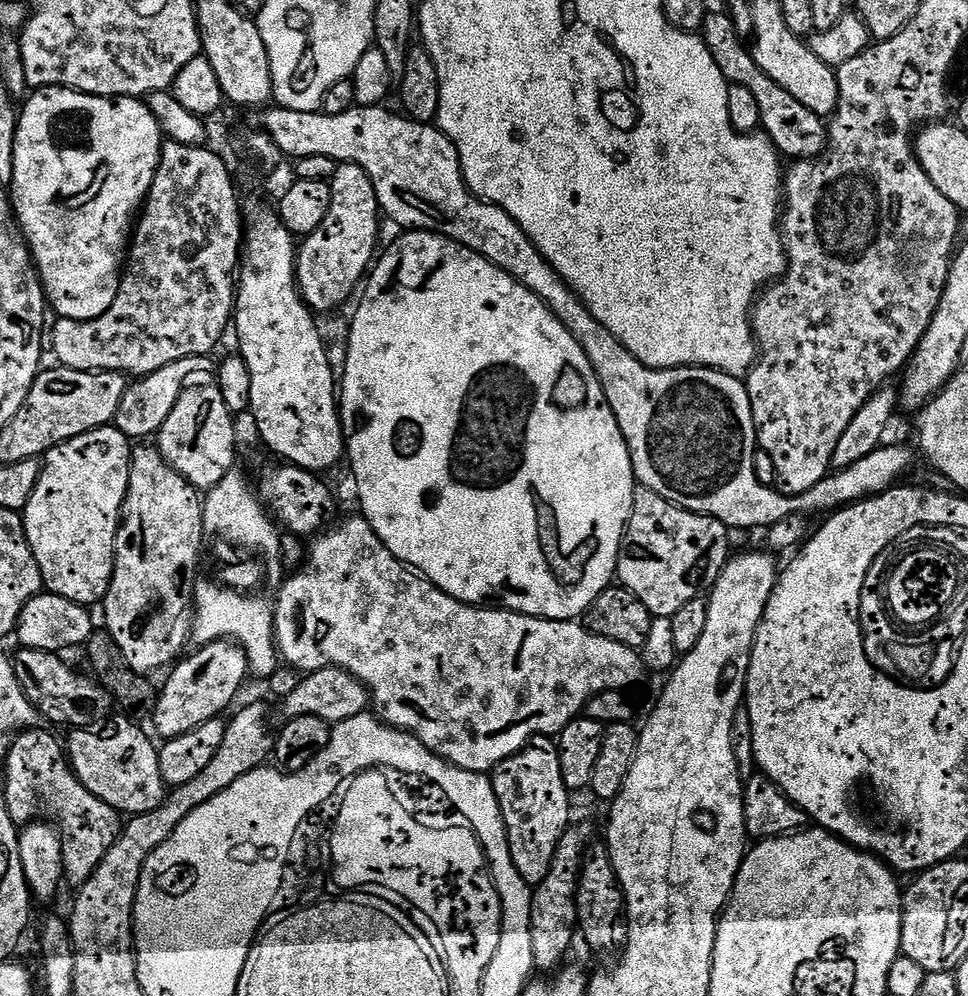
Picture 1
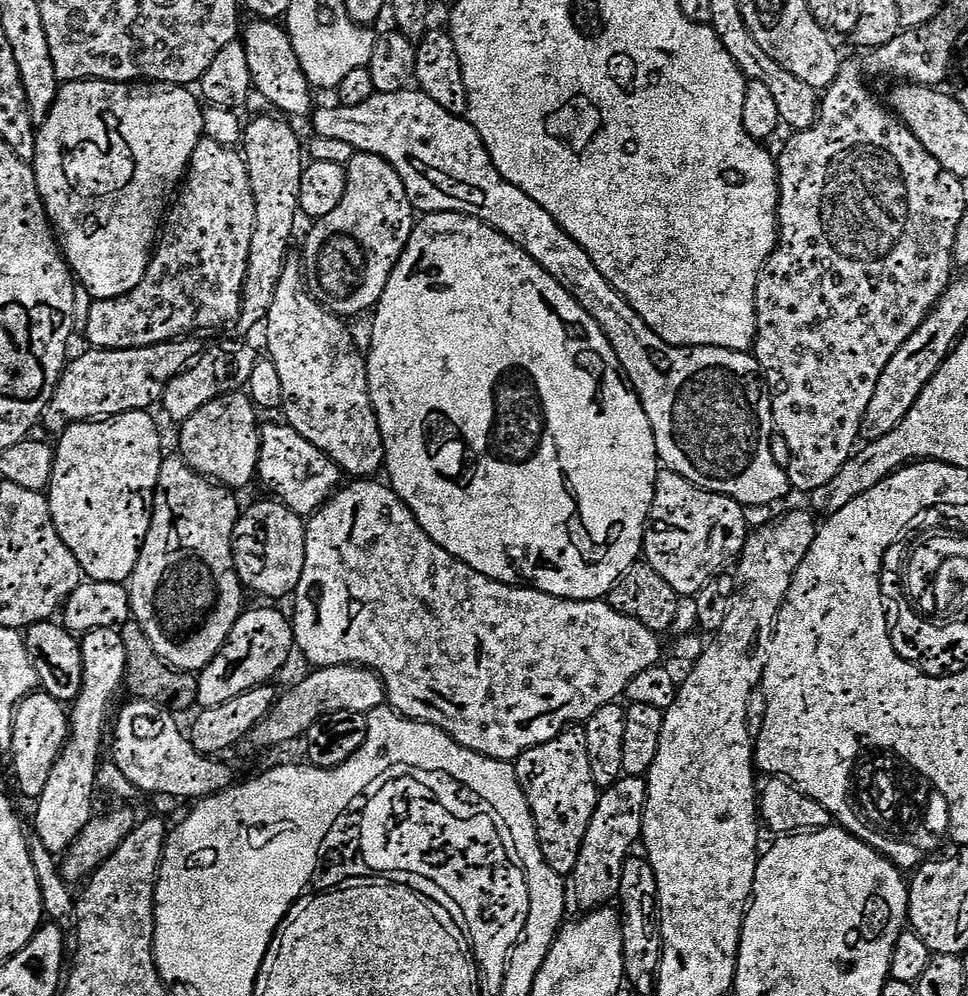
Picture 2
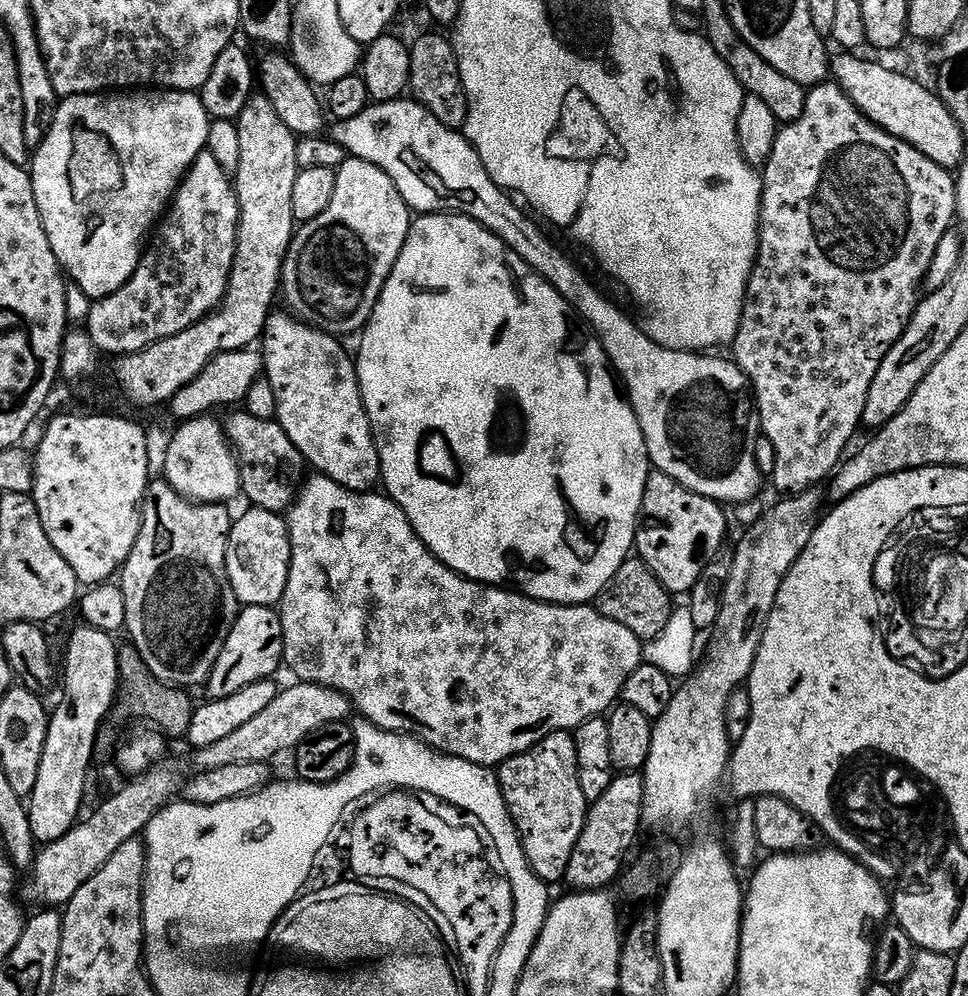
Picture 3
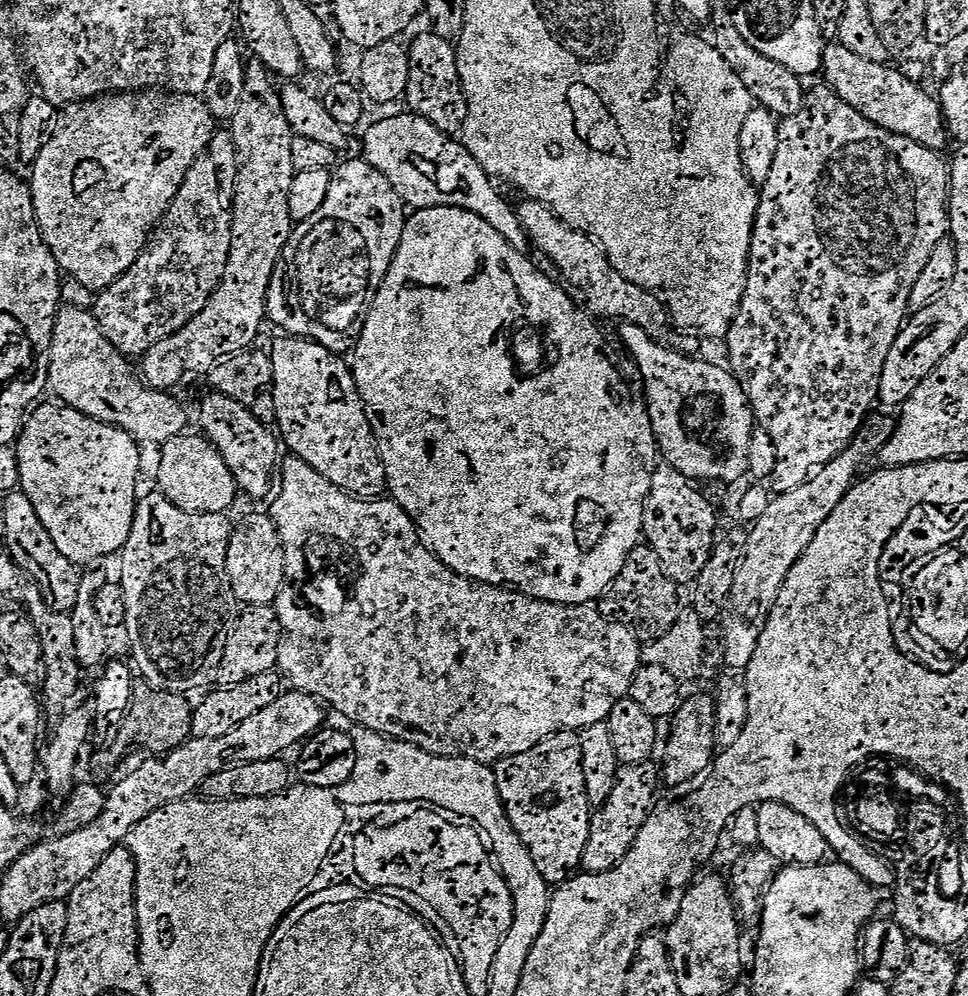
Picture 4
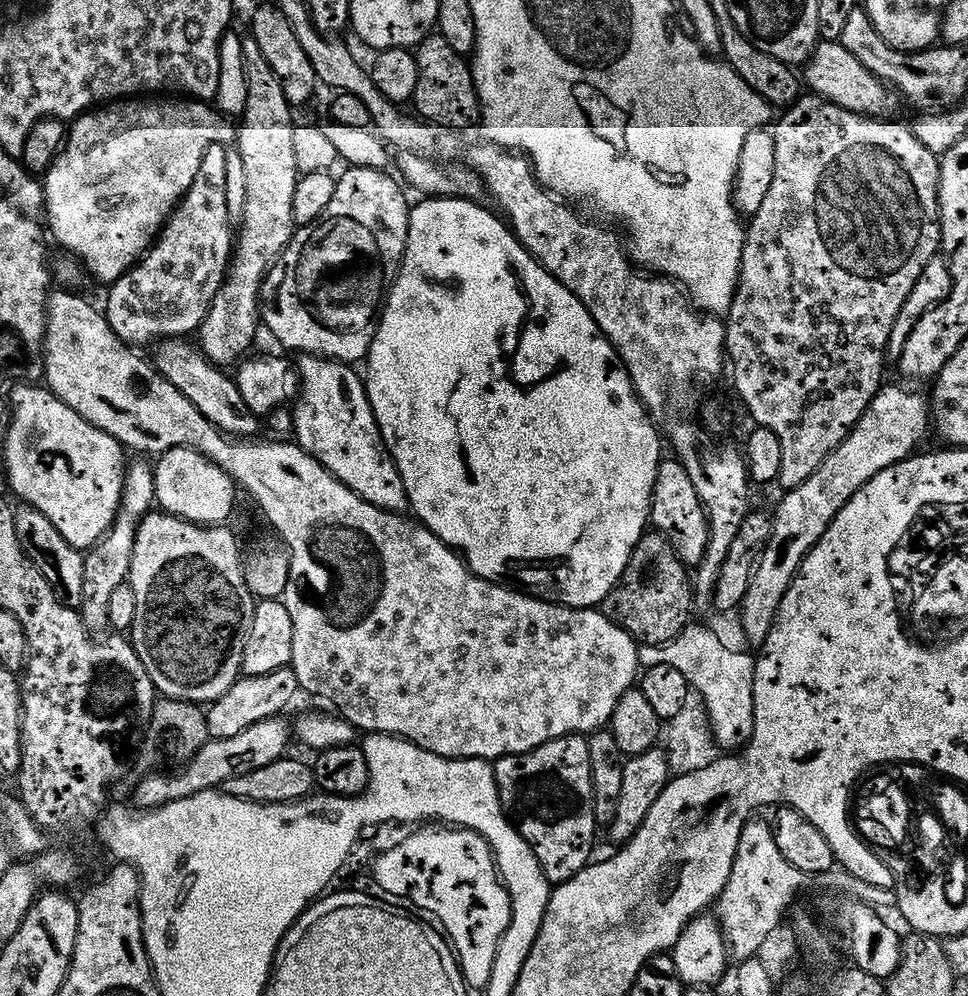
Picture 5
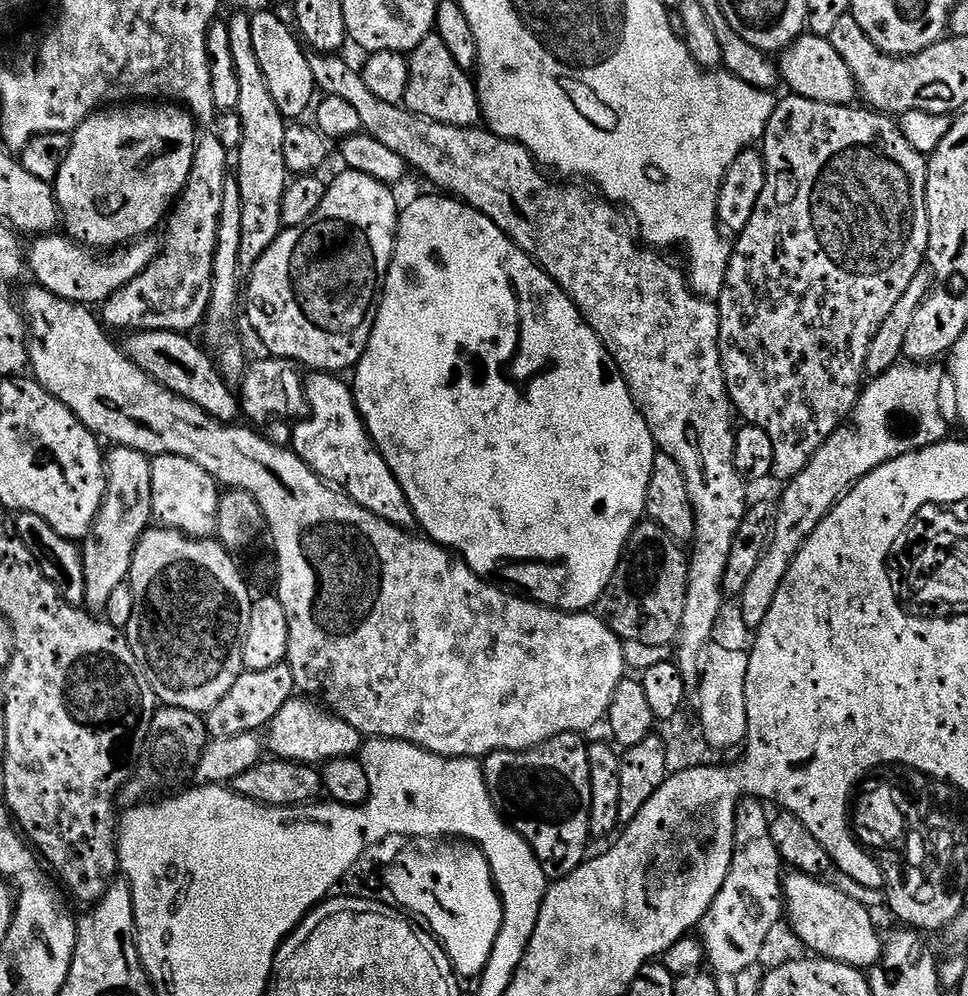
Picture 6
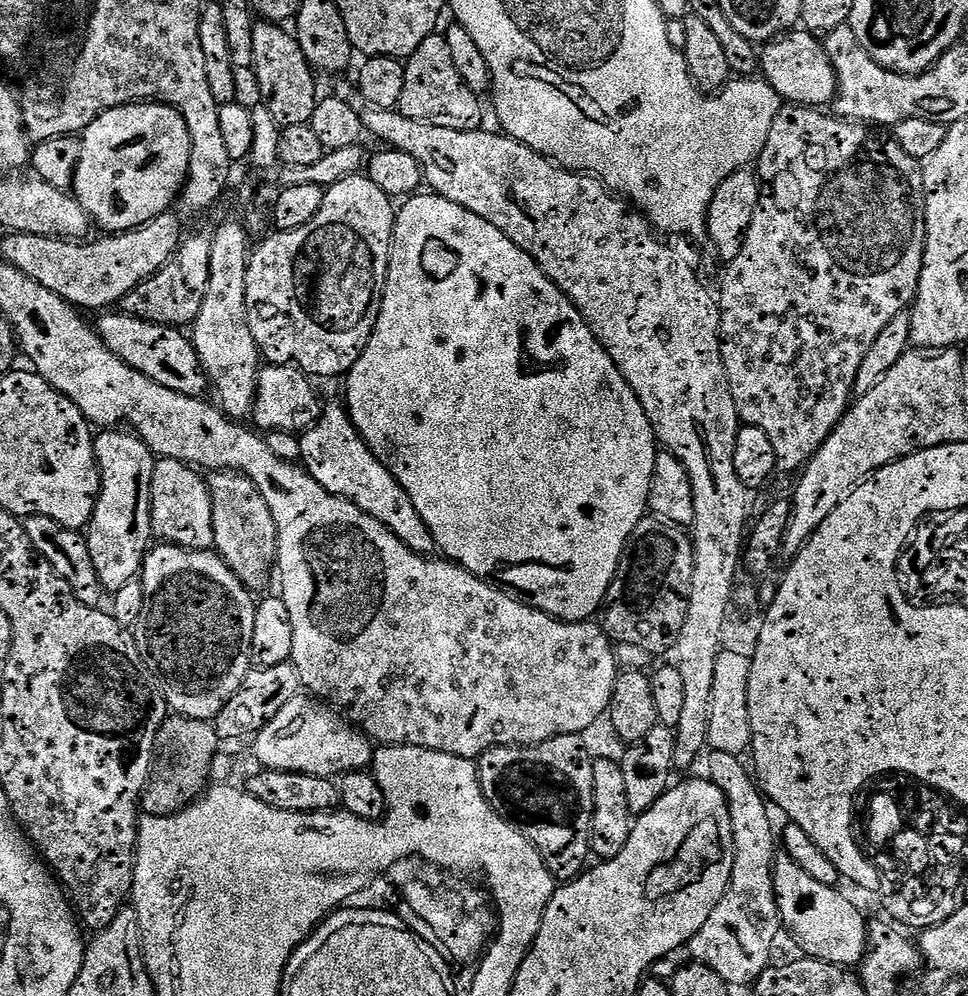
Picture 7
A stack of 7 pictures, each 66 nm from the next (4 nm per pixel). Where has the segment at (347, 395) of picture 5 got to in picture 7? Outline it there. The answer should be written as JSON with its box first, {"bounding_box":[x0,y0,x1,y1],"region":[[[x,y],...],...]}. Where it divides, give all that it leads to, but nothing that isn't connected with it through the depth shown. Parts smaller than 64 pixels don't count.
{"bounding_box":[299,403,437,554],"region":[[[343,403],[332,404],[330,406],[328,404],[323,409],[316,424],[299,437],[301,444],[300,460],[303,467],[306,469],[308,475],[314,477],[330,494],[343,496],[345,500],[350,500],[353,504],[357,504],[366,514],[378,518],[378,522],[382,522],[387,528],[392,529],[393,534],[399,540],[403,540],[405,544],[409,544],[417,552],[421,554],[435,553],[437,551],[436,540],[430,534],[426,522],[422,522],[422,518],[416,509],[416,504],[410,502],[406,490],[396,480],[395,471],[389,468],[381,457],[379,460],[368,449],[367,442],[360,435],[362,435],[361,429],[356,428],[353,417],[349,415],[347,407]]]}

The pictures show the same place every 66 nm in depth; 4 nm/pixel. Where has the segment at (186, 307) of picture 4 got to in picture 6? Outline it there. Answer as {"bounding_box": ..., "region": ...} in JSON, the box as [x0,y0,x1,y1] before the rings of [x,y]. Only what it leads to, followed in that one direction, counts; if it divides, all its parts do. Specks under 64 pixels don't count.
{"bounding_box":[102,136,230,332],"region":[[[208,136],[199,141],[196,146],[196,157],[194,158],[194,162],[192,163],[192,175],[188,180],[188,184],[185,185],[183,192],[181,193],[178,200],[176,200],[174,207],[171,209],[170,215],[166,220],[166,229],[168,228],[168,236],[169,240],[166,239],[163,241],[160,256],[155,260],[154,263],[151,264],[145,271],[142,272],[136,279],[132,279],[130,283],[122,288],[122,290],[118,290],[111,296],[111,298],[104,302],[102,306],[102,318],[107,327],[114,327],[120,330],[124,330],[123,332],[133,332],[133,331],[174,331],[178,332],[178,326],[154,326],[150,320],[154,320],[156,318],[156,322],[158,322],[158,316],[164,316],[164,320],[166,320],[166,312],[170,310],[170,308],[174,308],[174,310],[184,310],[186,313],[191,315],[193,310],[198,307],[202,316],[207,315],[209,313],[209,306],[211,302],[211,290],[212,290],[212,279],[214,274],[214,260],[215,260],[215,250],[218,246],[219,240],[219,224],[220,219],[222,218],[222,208],[223,208],[223,198],[225,197],[226,191],[226,182],[230,177],[230,171],[228,171],[228,152],[224,149],[224,144],[219,140],[216,136]]]}

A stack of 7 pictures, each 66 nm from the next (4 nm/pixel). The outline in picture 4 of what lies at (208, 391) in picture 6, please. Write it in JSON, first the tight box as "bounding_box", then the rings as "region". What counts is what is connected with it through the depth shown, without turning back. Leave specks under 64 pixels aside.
{"bounding_box":[198,390,282,497],"region":[[[212,390],[212,393],[205,396],[200,406],[198,422],[207,439],[220,449],[224,461],[236,476],[239,489],[250,496],[271,497],[276,486],[274,472],[276,470],[277,473],[282,458],[279,435],[261,422],[249,405],[242,404],[218,390]]]}

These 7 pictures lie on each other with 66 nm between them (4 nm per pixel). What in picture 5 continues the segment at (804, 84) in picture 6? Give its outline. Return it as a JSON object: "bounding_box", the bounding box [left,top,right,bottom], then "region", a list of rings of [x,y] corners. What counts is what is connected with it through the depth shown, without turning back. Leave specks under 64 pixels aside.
{"bounding_box":[803,42,902,118],"region":[[[839,42],[817,44],[803,72],[807,87],[809,84],[812,87],[809,89],[821,100],[828,100],[840,108],[858,113],[859,116],[892,118],[900,104],[902,105],[901,97],[870,70],[866,70],[866,66],[862,66],[862,62],[858,62],[858,58],[854,58],[854,54],[850,54],[850,50],[846,50]]]}

